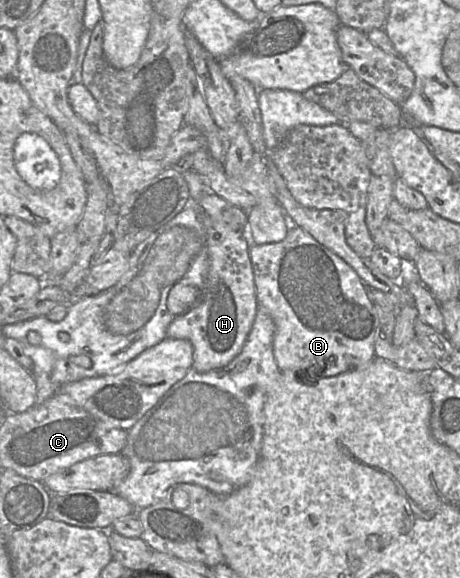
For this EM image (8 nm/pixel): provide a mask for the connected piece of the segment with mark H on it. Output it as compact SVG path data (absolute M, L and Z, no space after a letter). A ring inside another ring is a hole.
M202 211L208 242L209 266L202 298L177 317L167 329L167 337L188 340L193 346L192 367L207 372L229 364L242 350L254 323L259 303L254 284L250 247L242 231L210 219Z

